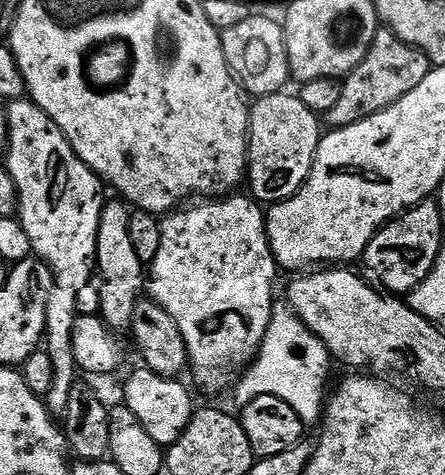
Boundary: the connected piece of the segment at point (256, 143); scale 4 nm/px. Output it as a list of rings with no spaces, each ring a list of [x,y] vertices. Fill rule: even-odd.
[[[281,91],[259,96],[250,109],[249,191],[253,199],[266,206],[292,198],[306,184],[318,153],[318,142],[324,135],[323,129],[318,129],[319,113],[308,110],[297,94],[286,95]]]

